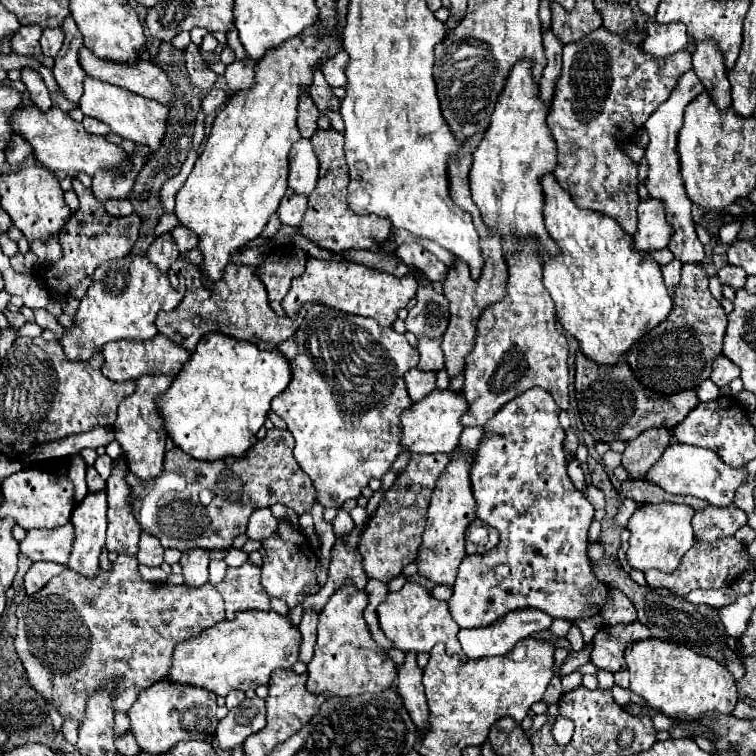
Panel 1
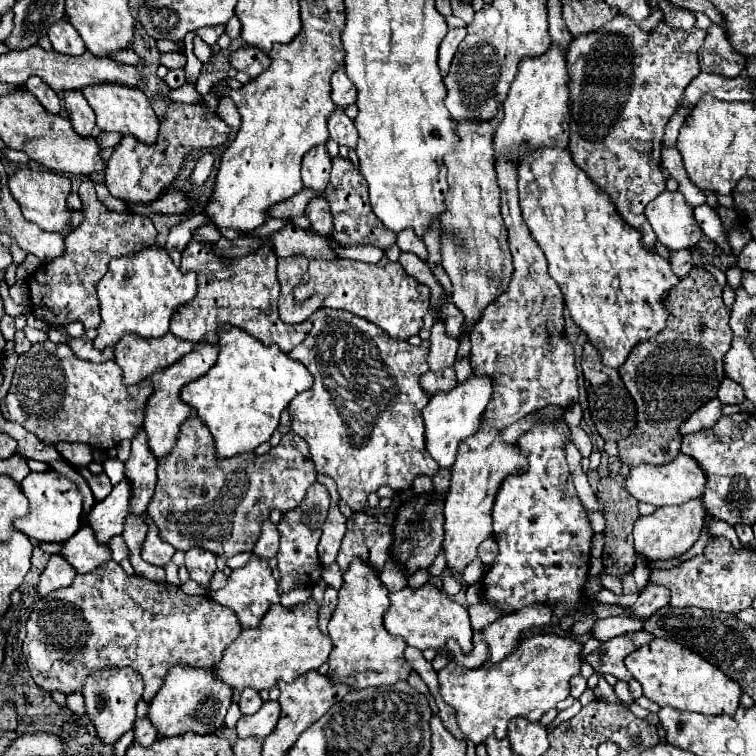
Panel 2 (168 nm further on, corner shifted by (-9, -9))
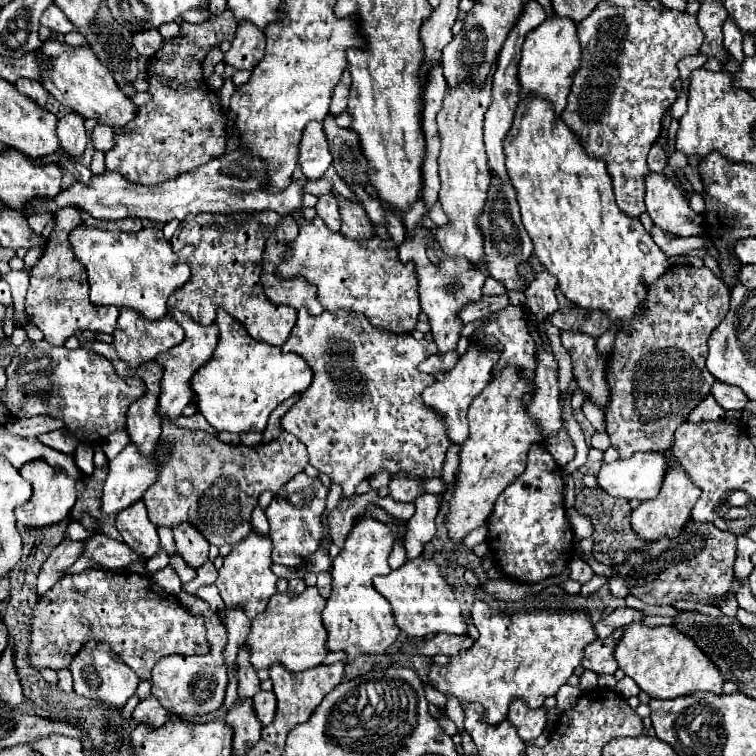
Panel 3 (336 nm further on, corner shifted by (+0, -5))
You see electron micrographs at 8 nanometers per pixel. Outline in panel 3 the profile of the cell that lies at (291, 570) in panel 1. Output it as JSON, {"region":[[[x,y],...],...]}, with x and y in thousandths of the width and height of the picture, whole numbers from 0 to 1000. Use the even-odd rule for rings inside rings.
{"region":[[[402,624],[392,627],[360,661],[352,675],[357,690],[357,712],[360,712],[360,741],[365,746],[394,751],[399,749],[418,728],[426,712],[423,683],[431,669],[434,646],[423,638],[423,632],[410,632]]]}

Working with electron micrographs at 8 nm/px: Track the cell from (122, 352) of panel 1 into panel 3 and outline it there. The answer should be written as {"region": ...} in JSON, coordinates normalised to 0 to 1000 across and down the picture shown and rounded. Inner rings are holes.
{"region":[[[159,410],[156,429],[153,429],[153,437],[148,444],[151,444],[148,458],[153,460],[156,474],[164,476],[172,487],[180,487],[185,481],[204,476],[212,466],[220,466],[228,458],[235,458],[243,450],[243,437],[225,418],[217,418],[214,423],[198,426],[198,423],[188,423],[177,410]]]}

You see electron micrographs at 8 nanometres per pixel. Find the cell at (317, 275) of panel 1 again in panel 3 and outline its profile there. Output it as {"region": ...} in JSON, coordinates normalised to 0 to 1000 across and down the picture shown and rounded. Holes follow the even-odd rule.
{"region":[[[397,291],[397,310],[386,323],[386,341],[368,352],[373,370],[402,365],[421,381],[421,397],[431,410],[466,410],[487,418],[495,434],[524,442],[545,442],[553,429],[553,365],[545,349],[532,349],[519,317],[463,317],[437,307],[426,291]]]}

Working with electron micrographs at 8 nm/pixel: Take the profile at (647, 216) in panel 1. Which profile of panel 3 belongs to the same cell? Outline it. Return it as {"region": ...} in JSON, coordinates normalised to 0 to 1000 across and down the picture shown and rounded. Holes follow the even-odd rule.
{"region":[[[878,230],[854,235],[854,280],[865,299],[889,312],[918,312],[931,307],[931,288],[905,265],[899,249]]]}

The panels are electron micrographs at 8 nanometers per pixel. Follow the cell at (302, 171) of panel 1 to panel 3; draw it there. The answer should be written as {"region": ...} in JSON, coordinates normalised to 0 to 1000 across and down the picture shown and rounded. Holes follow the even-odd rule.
{"region":[[[410,161],[402,169],[397,204],[394,204],[394,217],[399,222],[399,230],[407,238],[421,238],[434,225],[437,214],[439,214],[439,206],[434,198],[431,180],[426,175],[426,161]]]}

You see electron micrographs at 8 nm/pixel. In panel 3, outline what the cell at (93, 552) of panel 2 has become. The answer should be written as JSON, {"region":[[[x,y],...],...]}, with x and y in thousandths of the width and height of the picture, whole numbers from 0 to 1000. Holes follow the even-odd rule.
{"region":[[[124,706],[111,714],[111,730],[106,733],[106,741],[95,746],[90,759],[103,759],[124,749],[138,749],[140,754],[167,751],[172,743],[183,738],[185,735],[175,730],[164,717],[148,714],[140,706]]]}

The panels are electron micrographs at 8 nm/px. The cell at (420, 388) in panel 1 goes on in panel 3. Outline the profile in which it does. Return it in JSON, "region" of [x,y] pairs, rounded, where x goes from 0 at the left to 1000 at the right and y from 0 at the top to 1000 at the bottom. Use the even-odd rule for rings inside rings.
{"region":[[[598,463],[598,466],[590,466],[587,471],[579,471],[579,468],[574,468],[574,471],[569,471],[569,474],[563,474],[558,481],[556,481],[556,492],[561,492],[561,495],[579,495],[579,492],[595,492],[601,484],[603,484],[603,479],[606,479],[606,468]]]}

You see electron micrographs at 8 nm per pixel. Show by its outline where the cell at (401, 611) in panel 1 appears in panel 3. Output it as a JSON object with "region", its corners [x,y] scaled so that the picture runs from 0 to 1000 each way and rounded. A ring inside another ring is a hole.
{"region":[[[558,735],[540,741],[532,751],[519,754],[513,762],[497,762],[495,778],[516,796],[524,828],[542,844],[561,844],[579,836],[616,839],[616,823],[608,812],[608,799],[574,741],[563,741]]]}

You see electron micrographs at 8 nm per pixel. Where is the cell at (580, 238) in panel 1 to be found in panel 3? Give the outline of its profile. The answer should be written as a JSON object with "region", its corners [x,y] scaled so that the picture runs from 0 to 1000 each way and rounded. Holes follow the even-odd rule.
{"region":[[[693,130],[683,140],[680,164],[667,185],[669,222],[677,246],[683,249],[690,296],[706,320],[709,341],[738,370],[741,386],[765,407],[796,410],[810,429],[820,426],[823,431],[823,421],[831,421],[833,426],[847,415],[854,384],[884,357],[884,341],[868,328],[847,291],[828,286],[817,275],[799,212],[778,209],[751,167],[730,153],[733,148],[725,135]]]}

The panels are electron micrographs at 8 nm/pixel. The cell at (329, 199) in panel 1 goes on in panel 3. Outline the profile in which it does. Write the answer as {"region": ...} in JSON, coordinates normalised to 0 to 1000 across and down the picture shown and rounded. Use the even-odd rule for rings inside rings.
{"region":[[[442,257],[447,270],[450,270],[450,310],[463,315],[463,317],[479,317],[479,315],[492,315],[495,312],[495,296],[489,294],[484,278],[474,267],[463,267],[452,262],[450,257]]]}

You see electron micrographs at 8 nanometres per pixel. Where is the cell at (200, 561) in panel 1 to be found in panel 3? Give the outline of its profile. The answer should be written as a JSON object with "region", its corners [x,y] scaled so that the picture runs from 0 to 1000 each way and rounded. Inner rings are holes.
{"region":[[[238,693],[230,701],[230,714],[235,733],[243,738],[243,743],[251,751],[265,751],[275,743],[275,725],[278,720],[270,714],[270,709],[251,693]]]}

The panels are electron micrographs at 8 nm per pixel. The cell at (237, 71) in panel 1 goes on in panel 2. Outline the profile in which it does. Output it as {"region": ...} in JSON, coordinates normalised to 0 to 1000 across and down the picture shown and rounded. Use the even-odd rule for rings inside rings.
{"region":[[[321,61],[311,69],[306,69],[303,74],[303,85],[324,98],[329,98],[332,103],[340,103],[345,95],[351,95],[358,85],[358,77],[345,69],[343,63],[335,63],[335,61]]]}

